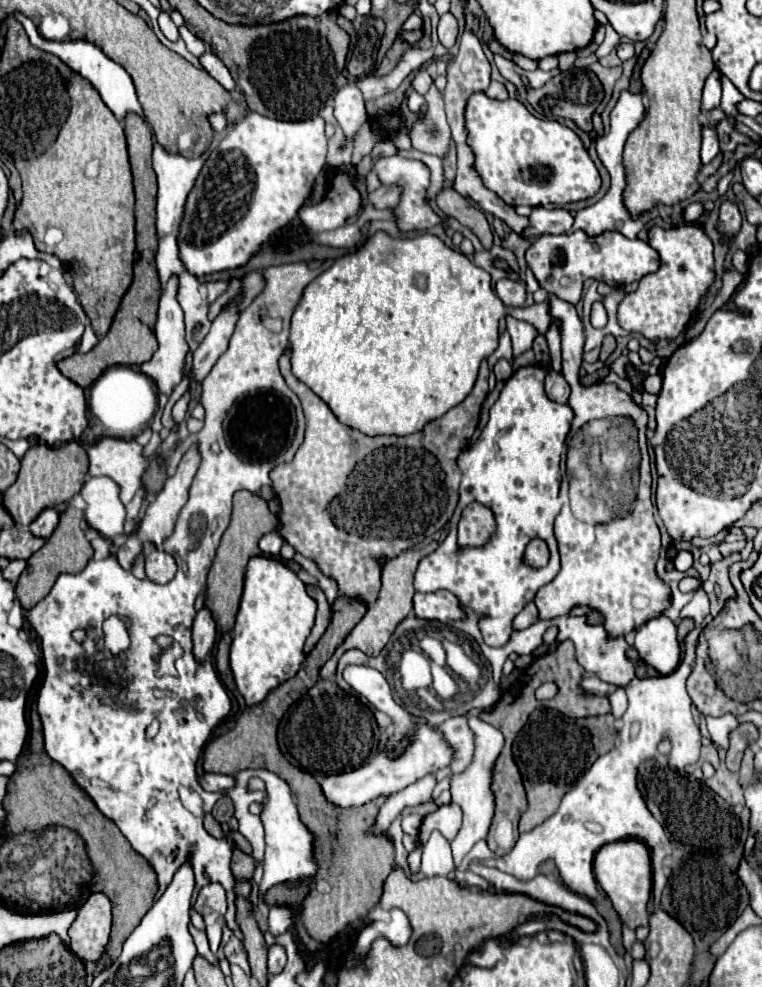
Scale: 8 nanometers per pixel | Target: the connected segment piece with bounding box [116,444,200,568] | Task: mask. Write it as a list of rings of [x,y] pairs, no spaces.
[[[194,444],[194,446],[190,446],[188,452],[182,456],[176,474],[166,480],[166,484],[164,484],[164,488],[158,492],[156,500],[148,506],[148,510],[146,510],[146,514],[144,514],[144,518],[142,518],[142,522],[140,522],[140,530],[138,530],[136,534],[130,534],[130,536],[126,538],[126,542],[118,548],[116,556],[118,556],[118,560],[120,560],[120,564],[122,564],[124,568],[130,568],[130,566],[132,566],[132,560],[142,552],[142,544],[144,544],[146,540],[148,540],[148,542],[154,542],[154,544],[162,544],[162,542],[172,534],[174,524],[176,524],[176,518],[178,518],[180,510],[184,508],[184,504],[186,504],[186,500],[188,500],[188,490],[190,490],[190,484],[192,484],[192,480],[194,480],[194,476],[196,476],[196,472],[198,472],[198,468],[200,468],[200,452],[198,452],[198,446]]]

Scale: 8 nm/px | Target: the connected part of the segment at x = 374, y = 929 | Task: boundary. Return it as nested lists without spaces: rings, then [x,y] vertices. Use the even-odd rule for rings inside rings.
[[[394,908],[392,918],[388,922],[372,922],[372,924],[368,924],[362,930],[360,938],[358,938],[358,942],[354,946],[354,952],[356,954],[366,954],[370,950],[372,942],[376,938],[380,938],[380,936],[386,938],[396,948],[408,944],[408,940],[412,936],[412,926],[410,926],[408,916],[400,908]]]

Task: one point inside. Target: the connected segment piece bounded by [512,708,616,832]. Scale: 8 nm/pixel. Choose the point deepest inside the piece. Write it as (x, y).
(553, 752)

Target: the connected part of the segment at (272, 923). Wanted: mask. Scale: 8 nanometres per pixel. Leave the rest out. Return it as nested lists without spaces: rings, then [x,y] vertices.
[[[274,906],[268,914],[268,932],[272,936],[284,934],[292,924],[292,910],[288,906]]]

